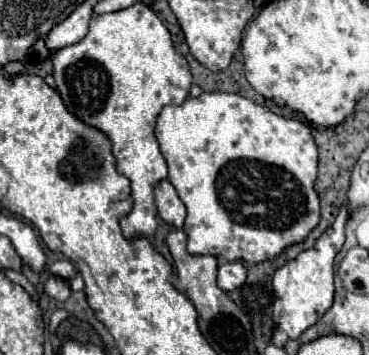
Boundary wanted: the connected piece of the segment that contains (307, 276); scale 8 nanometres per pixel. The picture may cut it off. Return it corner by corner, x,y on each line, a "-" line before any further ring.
348,203
342,205
336,221
332,223
332,227
328,227
320,239
314,243
314,247
300,251
296,255
296,259
288,261
286,265
282,265
274,277
272,277
272,285
274,285
274,321
278,325
278,329
286,331
286,335
290,339
298,339
310,325
314,325
324,311
328,311
328,307
334,301
334,257
340,251
340,247
344,245
344,225
348,219

